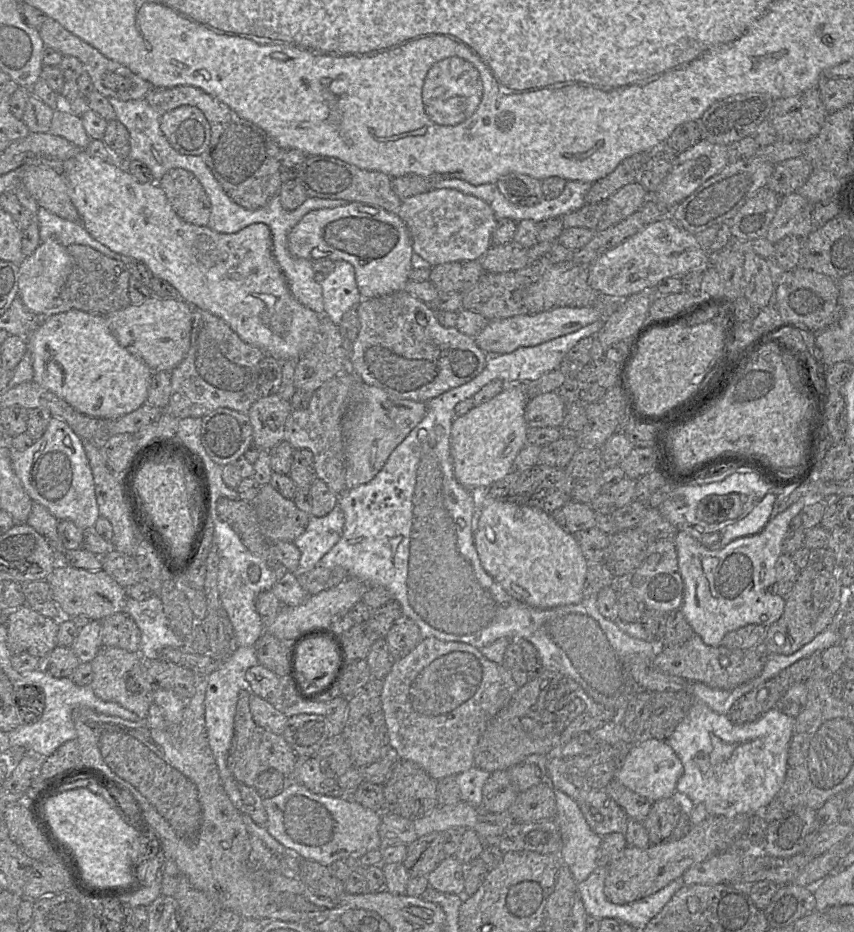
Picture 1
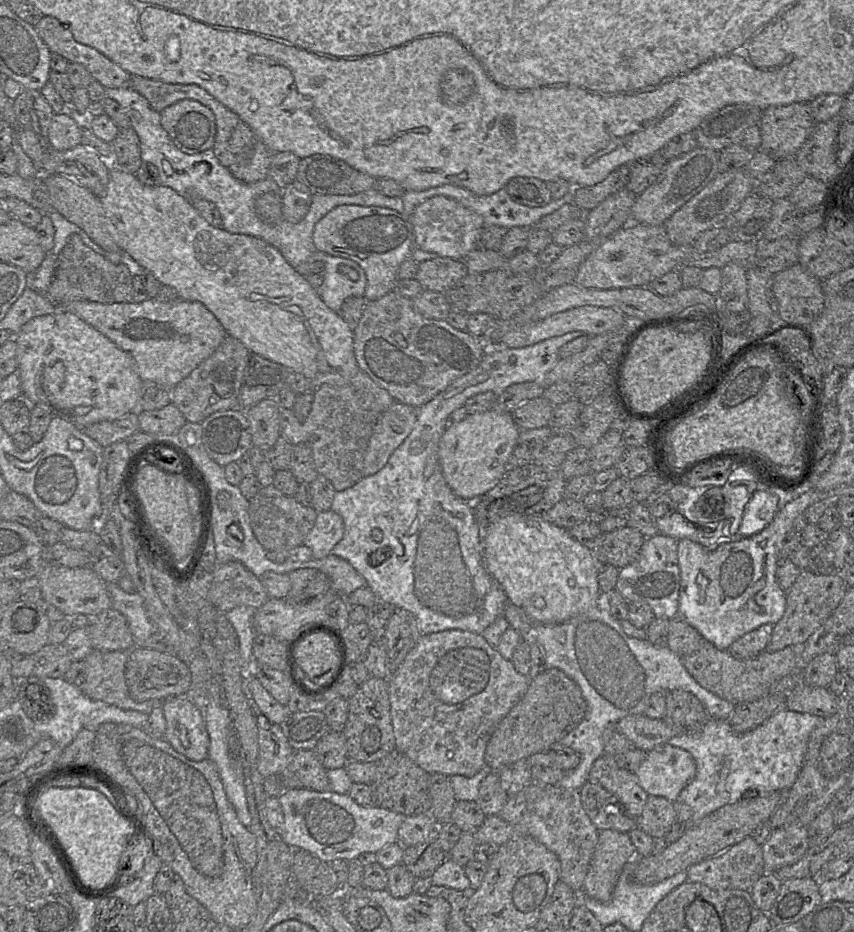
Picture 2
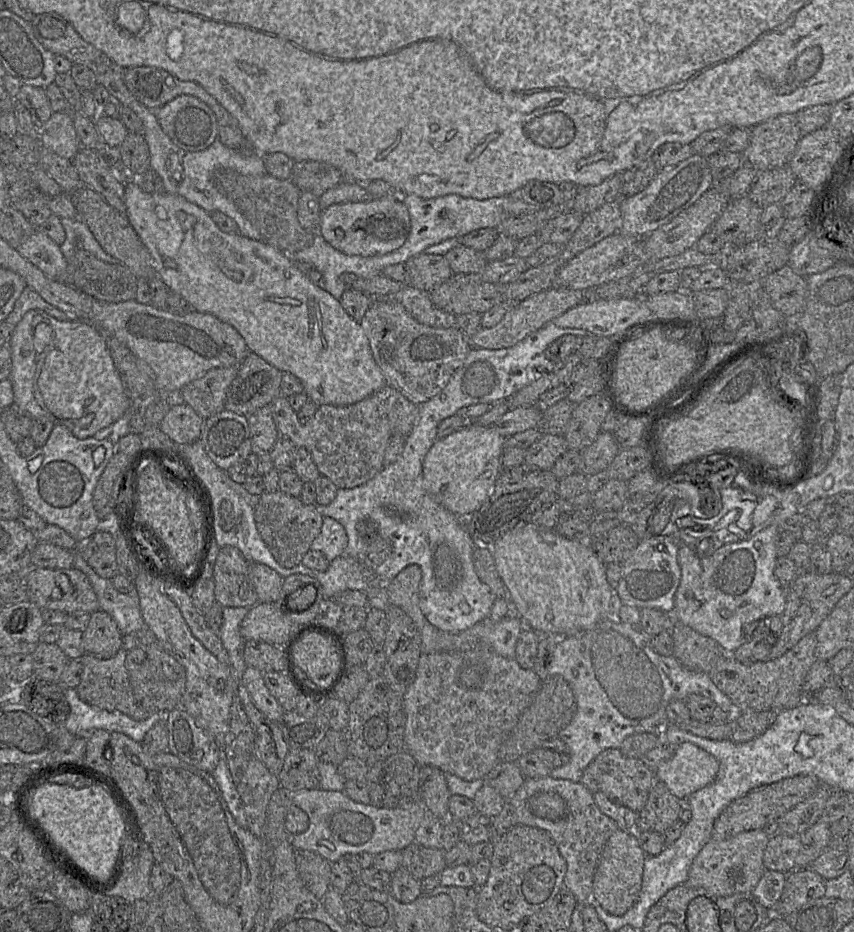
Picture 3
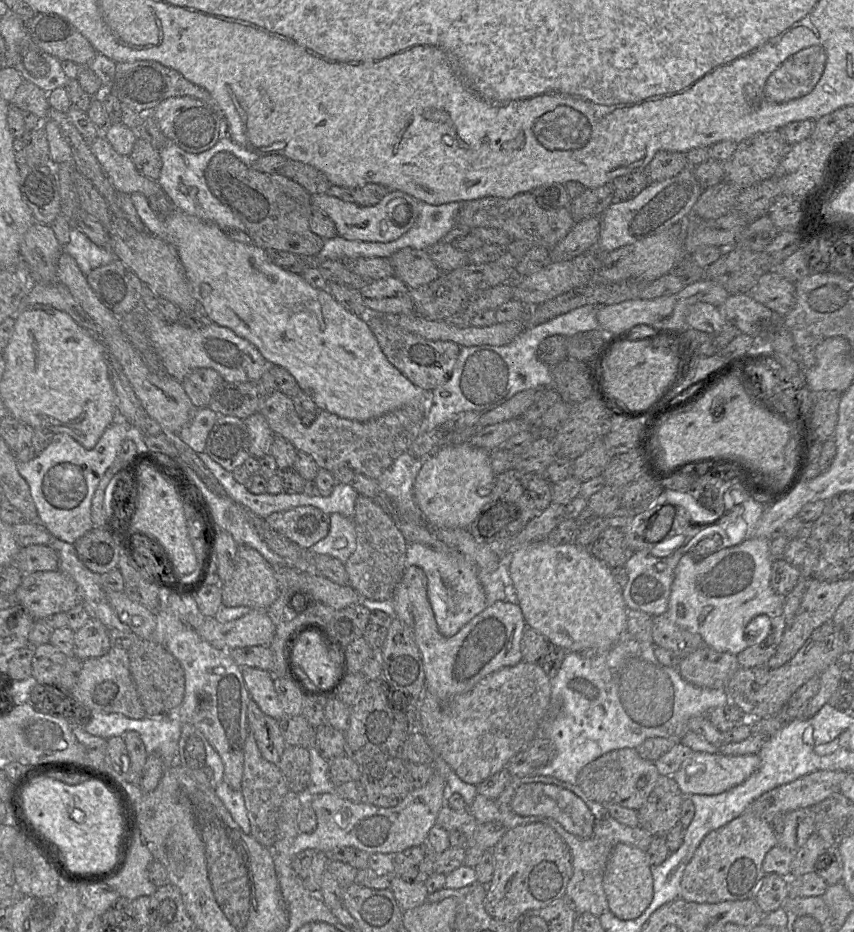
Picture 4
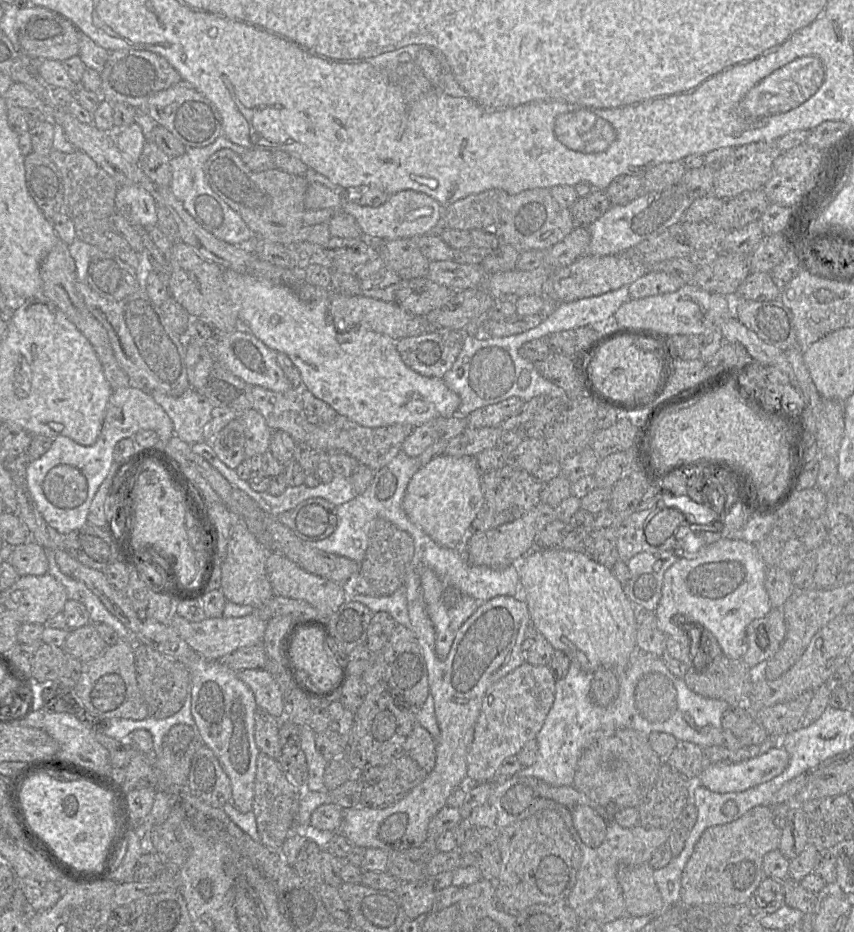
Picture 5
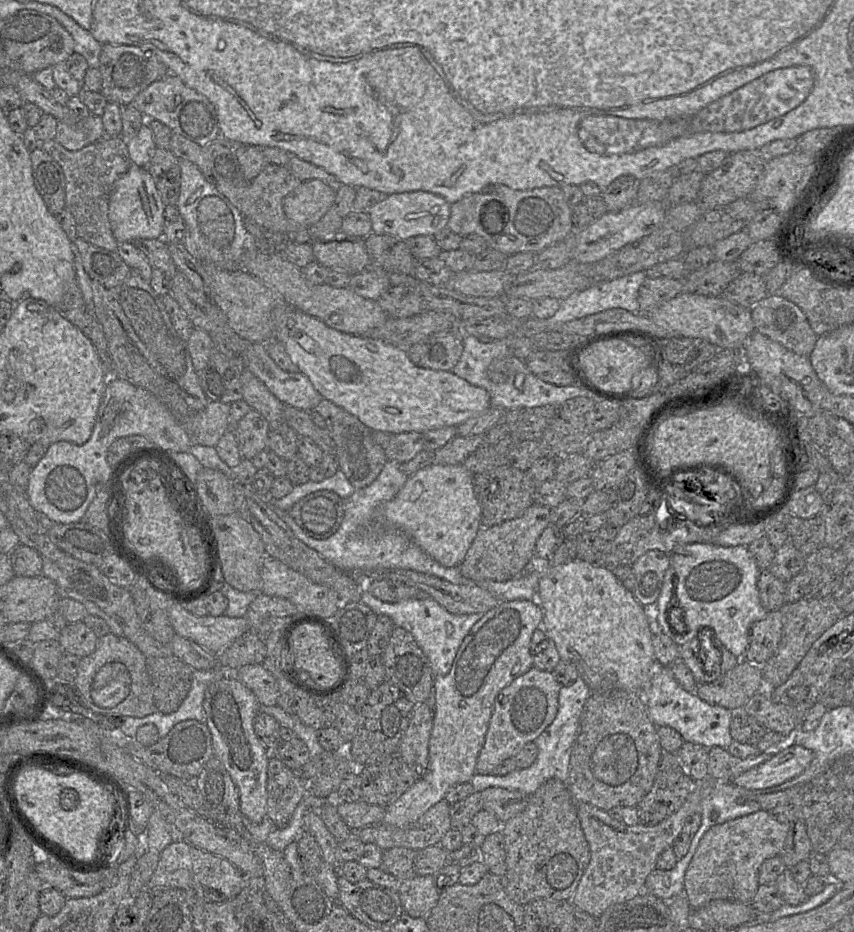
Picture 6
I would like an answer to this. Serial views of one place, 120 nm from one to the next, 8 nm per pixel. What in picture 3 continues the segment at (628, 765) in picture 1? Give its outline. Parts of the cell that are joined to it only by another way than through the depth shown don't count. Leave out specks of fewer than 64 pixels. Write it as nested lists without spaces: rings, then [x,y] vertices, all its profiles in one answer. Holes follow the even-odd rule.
[[[685,742],[677,746],[674,755],[655,771],[656,781],[664,783],[678,798],[686,799],[693,792],[712,783],[717,775],[717,759]]]

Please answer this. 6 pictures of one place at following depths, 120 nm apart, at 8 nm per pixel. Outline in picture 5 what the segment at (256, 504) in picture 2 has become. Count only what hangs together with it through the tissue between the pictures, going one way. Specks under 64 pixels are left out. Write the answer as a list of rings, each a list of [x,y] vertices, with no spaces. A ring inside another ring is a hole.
[[[311,498],[276,519],[303,541],[323,540],[337,527],[337,506],[323,498]]]

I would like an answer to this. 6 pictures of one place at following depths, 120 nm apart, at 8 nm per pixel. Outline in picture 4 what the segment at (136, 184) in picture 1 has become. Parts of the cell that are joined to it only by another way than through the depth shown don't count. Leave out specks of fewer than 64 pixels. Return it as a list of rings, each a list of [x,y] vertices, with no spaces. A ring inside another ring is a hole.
[[[132,193],[130,197],[147,232],[167,242],[177,251],[191,293],[205,315],[213,323],[227,327],[248,340],[269,364],[286,369],[319,410],[363,422],[405,405],[422,405],[426,419],[431,392],[414,385],[388,361],[368,325],[367,317],[347,310],[328,290],[312,287],[302,275],[278,267],[270,260],[267,251],[255,244],[235,241],[217,225],[177,208],[166,218],[160,219],[143,194]]]

